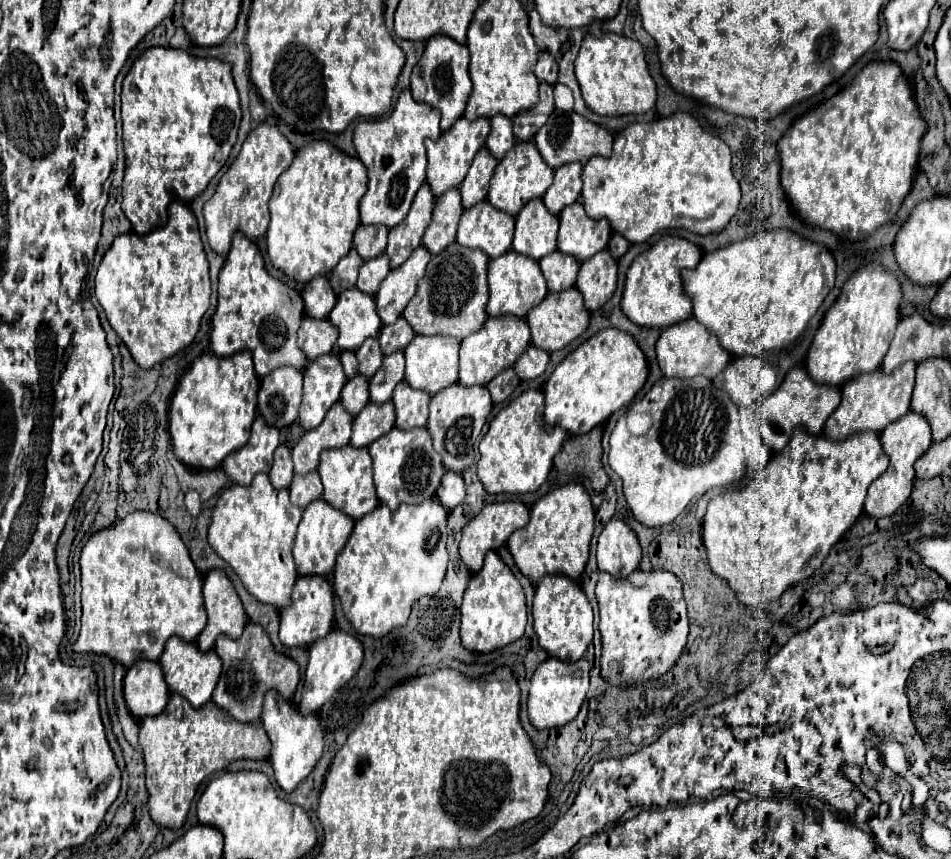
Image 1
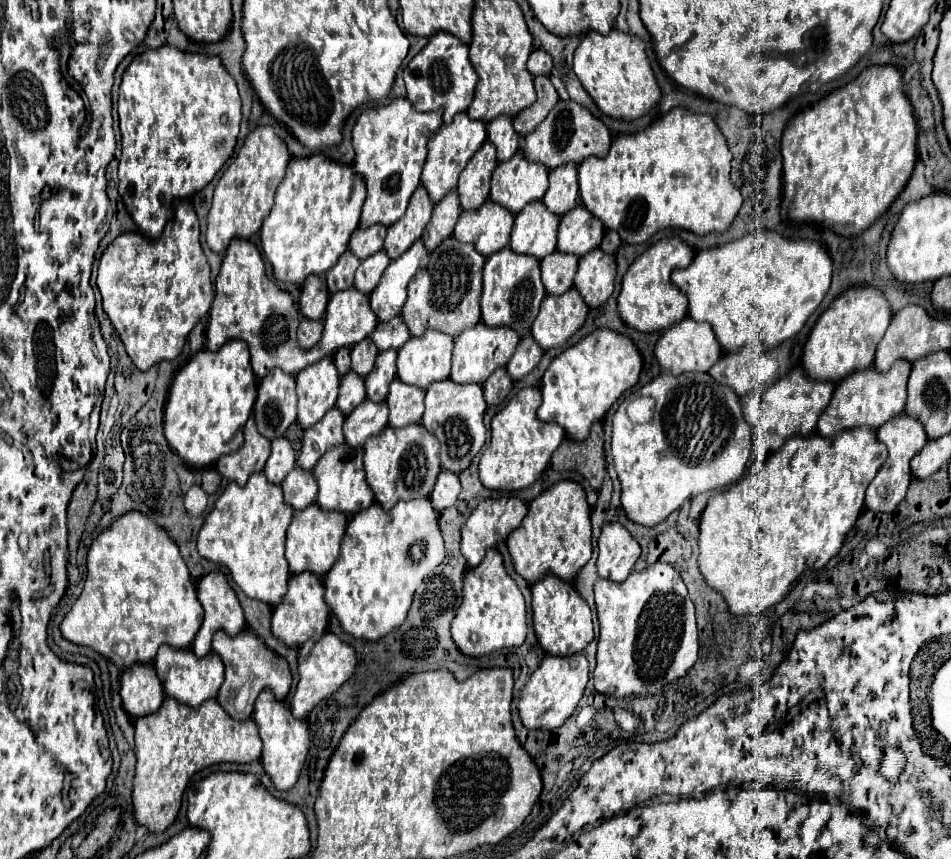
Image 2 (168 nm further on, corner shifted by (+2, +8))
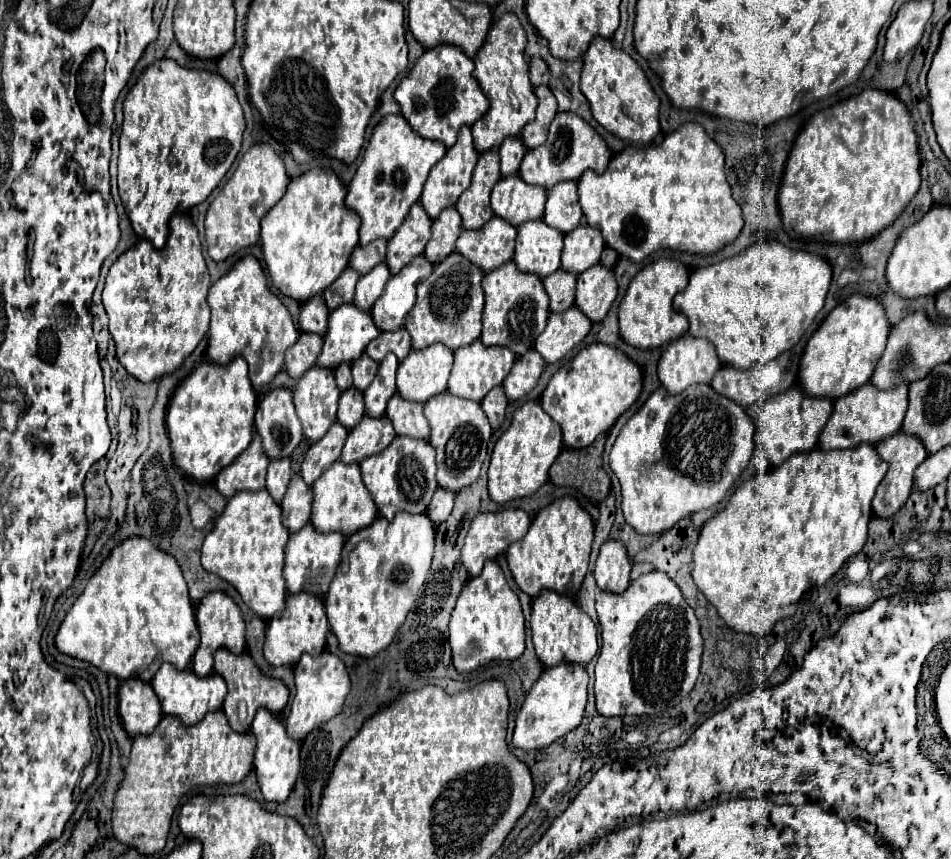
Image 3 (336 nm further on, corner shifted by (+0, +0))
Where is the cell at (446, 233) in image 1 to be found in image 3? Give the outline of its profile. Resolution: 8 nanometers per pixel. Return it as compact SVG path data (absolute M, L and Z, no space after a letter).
M445 208L433 222L431 240L425 248L425 258L431 264L439 264L451 252L455 252L455 240L461 232L461 216L455 208Z

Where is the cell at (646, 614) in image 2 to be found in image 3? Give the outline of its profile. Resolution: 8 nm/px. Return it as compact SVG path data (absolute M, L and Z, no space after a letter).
M665 572L641 574L623 594L601 592L595 608L601 626L595 700L601 716L661 714L689 696L699 678L703 638L693 608Z

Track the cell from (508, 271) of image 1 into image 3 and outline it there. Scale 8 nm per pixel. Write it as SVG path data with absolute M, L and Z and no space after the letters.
M513 262L487 272L483 278L485 310L483 310L483 332L481 342L485 346L505 346L515 356L523 356L533 348L535 338L543 332L549 318L549 298L539 276L517 270Z

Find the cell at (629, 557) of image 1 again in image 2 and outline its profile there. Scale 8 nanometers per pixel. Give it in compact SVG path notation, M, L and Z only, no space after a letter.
M609 522L601 528L597 546L597 572L601 578L609 578L613 582L623 582L641 556L641 546L619 522Z

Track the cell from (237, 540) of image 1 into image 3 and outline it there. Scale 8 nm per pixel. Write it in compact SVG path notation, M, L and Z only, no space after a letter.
M265 488L257 492L243 490L229 498L225 512L207 534L201 548L201 564L207 572L227 580L257 616L269 620L285 608L287 588L283 580L283 558L287 540L289 530L281 522L281 508L269 492Z

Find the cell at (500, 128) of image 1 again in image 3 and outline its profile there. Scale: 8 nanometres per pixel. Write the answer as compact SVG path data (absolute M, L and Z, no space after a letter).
M511 136L509 140L505 140L499 148L499 156L501 156L501 174L503 176L513 176L519 172L519 164L525 156L527 148L525 144L521 144L521 138Z

